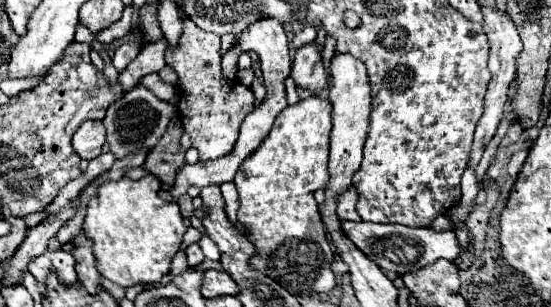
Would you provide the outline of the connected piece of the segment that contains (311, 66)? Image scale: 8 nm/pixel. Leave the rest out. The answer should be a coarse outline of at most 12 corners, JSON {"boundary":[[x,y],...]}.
{"boundary":[[297,49],[291,77],[315,93],[327,87],[321,49]]}

